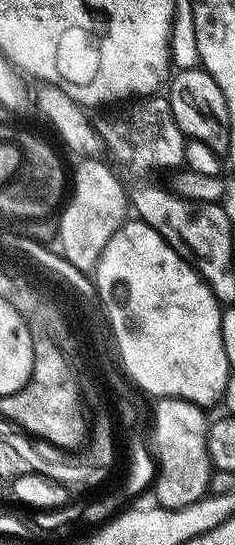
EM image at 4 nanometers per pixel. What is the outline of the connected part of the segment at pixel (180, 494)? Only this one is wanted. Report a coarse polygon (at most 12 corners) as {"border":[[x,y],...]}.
{"border":[[155,400],[155,502],[209,494],[205,408]]}

